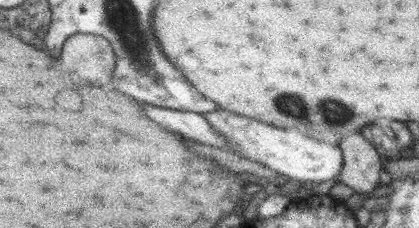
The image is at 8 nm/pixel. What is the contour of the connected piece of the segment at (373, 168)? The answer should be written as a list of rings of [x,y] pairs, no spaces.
[[[358,131],[343,136],[337,146],[343,159],[336,180],[356,193],[370,195],[379,184],[378,172],[384,159]]]

